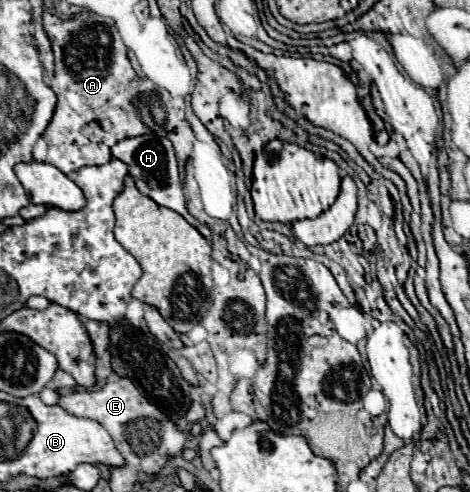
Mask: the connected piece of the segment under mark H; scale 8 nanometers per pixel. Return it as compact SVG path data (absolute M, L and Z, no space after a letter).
M146 134L146 136L136 136L136 138L126 138L120 140L114 148L112 148L112 156L126 162L128 164L128 172L136 182L136 188L152 198L158 206L170 208L174 212L178 212L180 216L186 218L188 224L192 224L206 240L212 240L212 232L208 226L202 226L194 216L188 214L186 210L186 198L184 198L184 190L182 190L182 182L178 178L178 168L176 168L176 158L172 152L172 144L166 138L158 138L154 134Z

